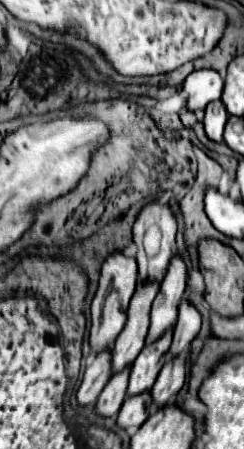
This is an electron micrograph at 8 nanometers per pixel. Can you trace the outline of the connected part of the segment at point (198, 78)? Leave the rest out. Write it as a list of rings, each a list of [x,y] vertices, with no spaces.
[[[214,69],[192,71],[182,83],[182,89],[188,93],[188,99],[186,99],[188,111],[194,113],[198,109],[204,109],[212,101],[218,101],[222,97],[222,87],[224,87],[224,81]]]

